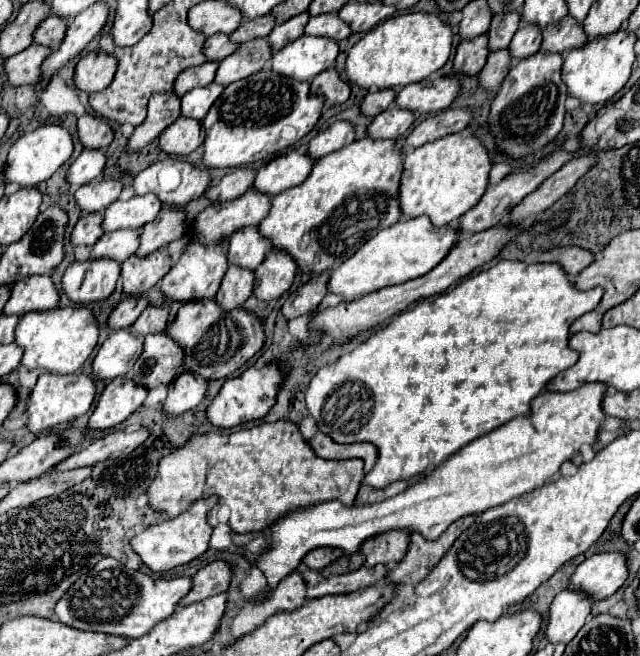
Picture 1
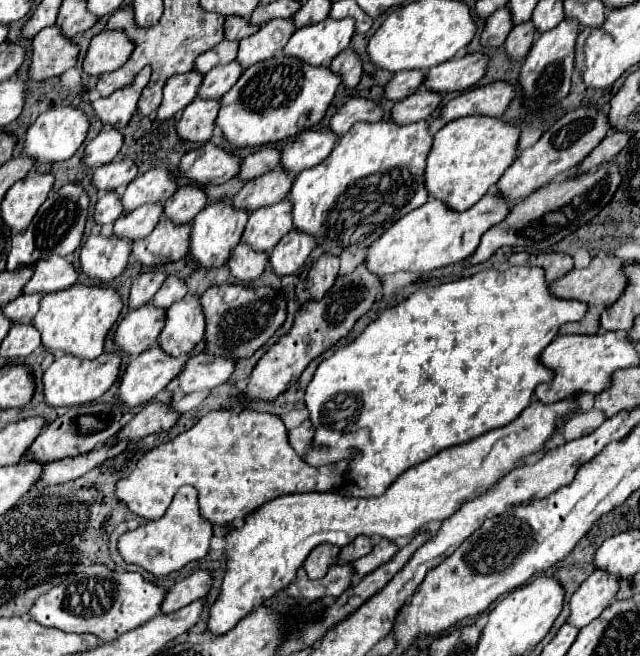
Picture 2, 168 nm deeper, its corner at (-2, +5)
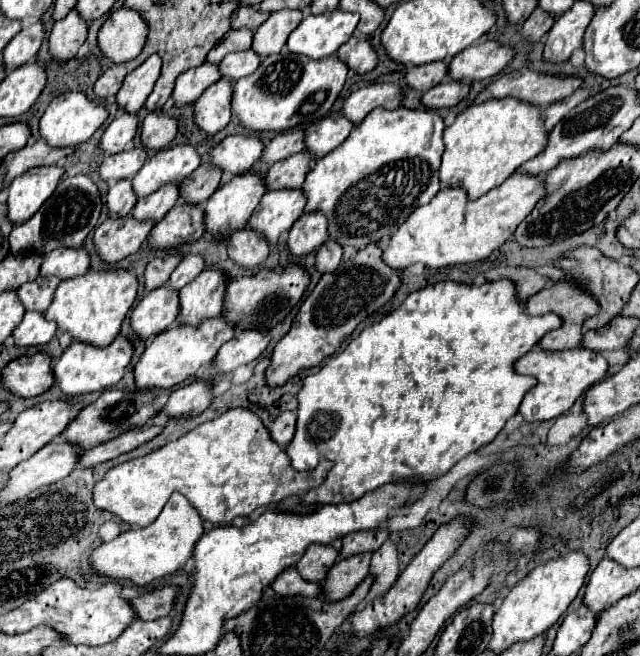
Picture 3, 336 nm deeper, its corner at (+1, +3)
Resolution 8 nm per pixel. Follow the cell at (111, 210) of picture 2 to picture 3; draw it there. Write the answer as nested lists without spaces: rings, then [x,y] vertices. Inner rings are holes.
[[[124,179],[124,181],[116,181],[110,189],[108,189],[108,195],[106,195],[106,205],[108,205],[108,211],[110,215],[118,215],[118,217],[126,217],[132,207],[136,205],[136,195],[132,193],[132,183],[130,179]]]

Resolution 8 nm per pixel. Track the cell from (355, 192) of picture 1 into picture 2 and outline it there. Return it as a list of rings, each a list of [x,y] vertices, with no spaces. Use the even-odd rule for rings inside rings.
[[[391,119],[355,123],[349,133],[339,137],[335,149],[323,163],[295,177],[289,193],[295,229],[315,235],[319,245],[333,255],[341,255],[347,249],[363,257],[365,249],[389,225],[427,203],[429,195],[423,187],[423,171],[431,143],[433,135],[427,121],[407,125],[397,125]]]

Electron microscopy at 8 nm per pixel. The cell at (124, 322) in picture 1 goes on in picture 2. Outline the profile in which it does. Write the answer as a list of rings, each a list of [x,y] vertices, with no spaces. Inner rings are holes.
[[[143,271],[135,281],[133,281],[133,287],[131,287],[131,295],[129,295],[129,307],[135,309],[135,307],[141,307],[145,303],[149,303],[155,293],[159,291],[159,287],[163,285],[163,281],[167,279],[165,273],[161,271]]]

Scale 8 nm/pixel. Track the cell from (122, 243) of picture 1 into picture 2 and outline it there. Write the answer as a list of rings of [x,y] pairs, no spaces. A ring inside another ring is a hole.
[[[151,203],[151,207],[139,207],[137,211],[123,213],[113,225],[113,235],[127,237],[133,241],[143,239],[155,229],[161,215],[163,215],[163,203]]]

